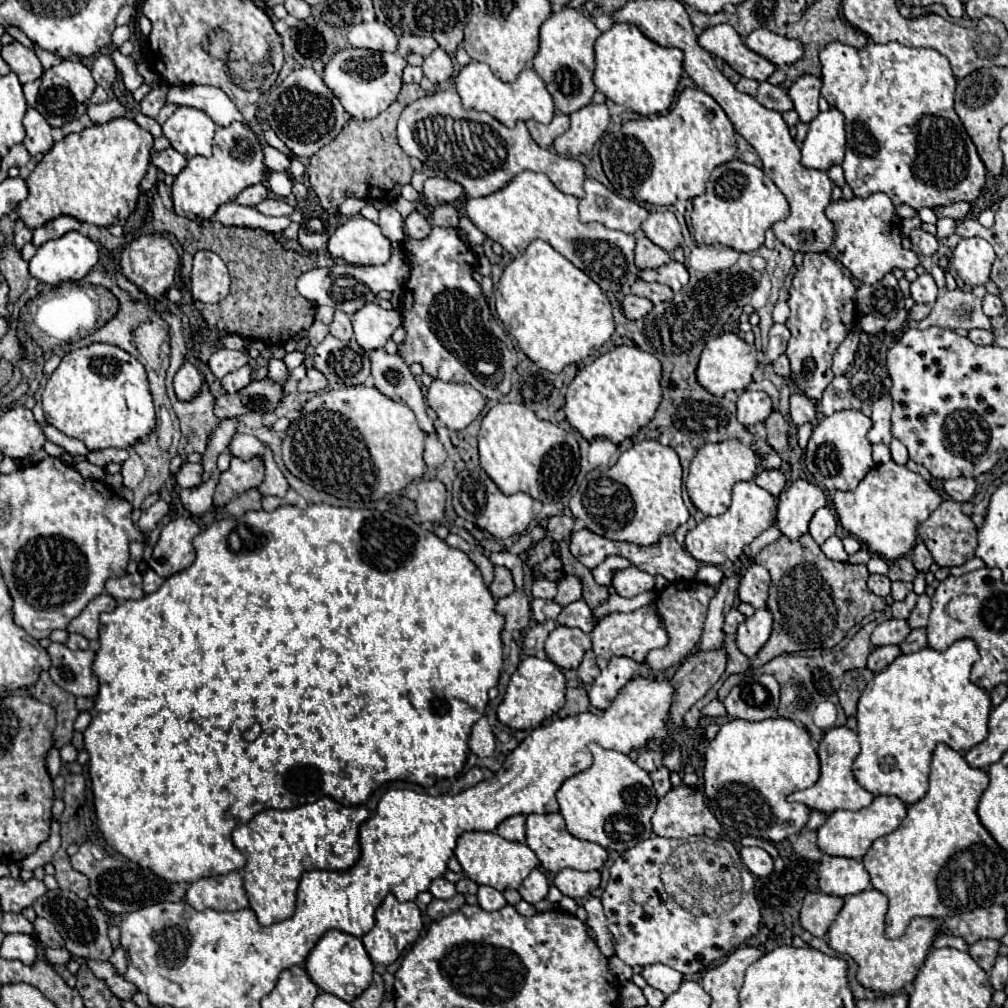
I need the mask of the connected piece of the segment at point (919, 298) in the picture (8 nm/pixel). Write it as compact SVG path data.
M929 272L921 274L913 284L911 284L911 296L915 302L923 302L923 304L935 304L937 300L937 284L933 280L933 276Z

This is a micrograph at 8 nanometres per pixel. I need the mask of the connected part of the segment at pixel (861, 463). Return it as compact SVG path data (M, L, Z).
M841 410L829 418L823 418L805 448L805 464L813 474L815 482L827 490L853 490L865 474L875 466L871 458L871 442L867 440L867 432L873 428L869 416L859 410Z

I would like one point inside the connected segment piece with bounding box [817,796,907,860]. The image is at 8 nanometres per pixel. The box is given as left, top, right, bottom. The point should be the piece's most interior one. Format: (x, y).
(847, 834)

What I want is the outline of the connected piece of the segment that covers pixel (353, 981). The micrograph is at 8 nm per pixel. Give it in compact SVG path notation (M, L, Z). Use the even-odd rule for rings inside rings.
M329 930L311 950L307 956L305 964L311 980L325 992L335 994L337 998L351 1002L357 998L373 980L373 962L363 946L363 942L351 934L339 932L339 930Z

